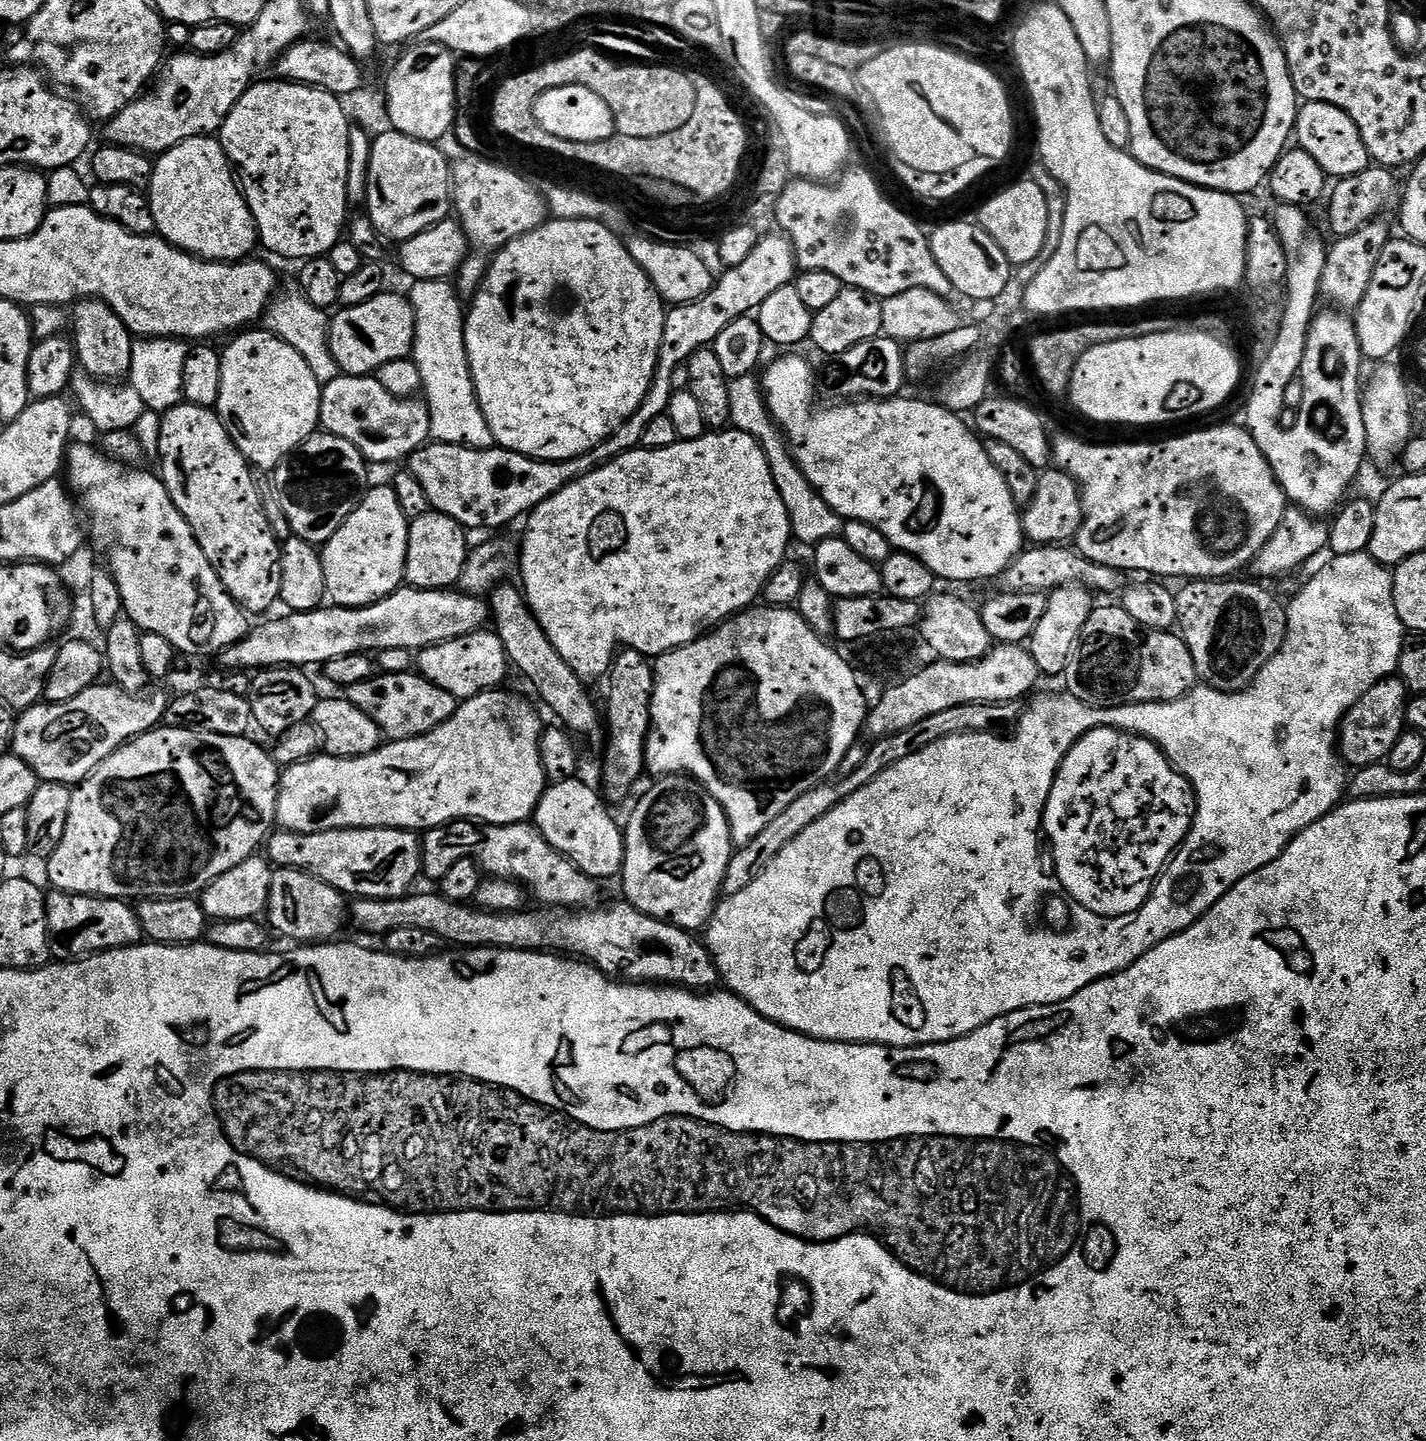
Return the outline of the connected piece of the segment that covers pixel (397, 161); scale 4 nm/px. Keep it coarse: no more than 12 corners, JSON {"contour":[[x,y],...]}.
{"contour":[[398,131],[372,141],[366,209],[403,242],[454,212],[453,165]]}

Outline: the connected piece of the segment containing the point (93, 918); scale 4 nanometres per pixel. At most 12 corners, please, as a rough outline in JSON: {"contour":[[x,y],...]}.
{"contour":[[52,890],[46,922],[76,958],[145,939],[122,900]]}

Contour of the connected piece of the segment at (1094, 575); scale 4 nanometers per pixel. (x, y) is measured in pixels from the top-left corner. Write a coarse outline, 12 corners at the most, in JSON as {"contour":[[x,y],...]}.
{"contour":[[1032,546],[1003,573],[1010,592],[1093,593],[1125,587],[1125,573],[1068,546]]}

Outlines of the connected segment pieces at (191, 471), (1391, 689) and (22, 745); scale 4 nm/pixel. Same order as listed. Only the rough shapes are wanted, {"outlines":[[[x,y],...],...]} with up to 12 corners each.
{"outlines":[[[213,409],[163,413],[158,472],[245,612],[280,598],[281,541]],[[1399,675],[1370,686],[1338,729],[1345,765],[1387,761],[1406,731]],[[101,682],[15,717],[11,751],[78,785],[169,697]]]}

